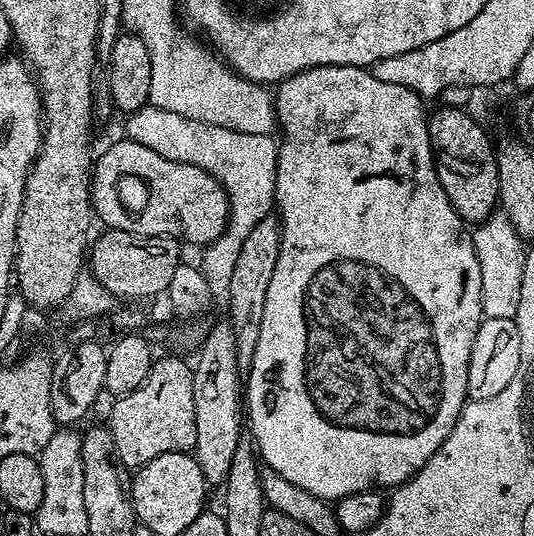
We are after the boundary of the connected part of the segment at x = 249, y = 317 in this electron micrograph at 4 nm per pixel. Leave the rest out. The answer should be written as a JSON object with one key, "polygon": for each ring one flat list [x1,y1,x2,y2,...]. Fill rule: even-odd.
{"polygon":[[268,217,257,222,242,242,233,277,230,278,229,295,225,308,231,316,229,322,235,329,235,352,240,372,251,370,253,353,257,349,257,337,261,333,261,317,265,313,265,293,269,291,269,280,273,277,273,265,277,263,277,253,281,247,278,218]]}

